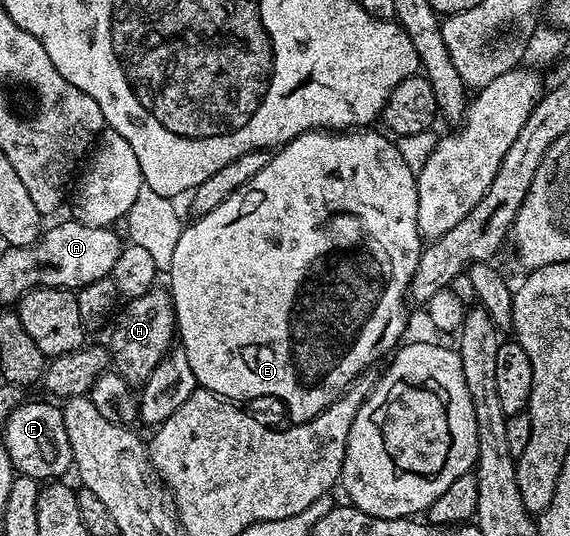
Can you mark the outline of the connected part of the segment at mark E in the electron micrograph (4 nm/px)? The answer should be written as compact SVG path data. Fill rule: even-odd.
M318 130L299 134L291 143L274 151L263 170L239 186L215 210L196 217L192 221L194 224L186 223L182 227L167 273L167 287L173 297L179 347L187 354L187 362L191 362L191 370L195 370L200 387L234 402L274 396L285 403L288 419L294 424L302 424L327 410L331 402L345 393L356 376L369 370L380 356L388 357L402 343L405 300L407 304L409 284L419 266L423 247L417 225L417 177L403 162L396 143L388 135L369 131L373 130Z

